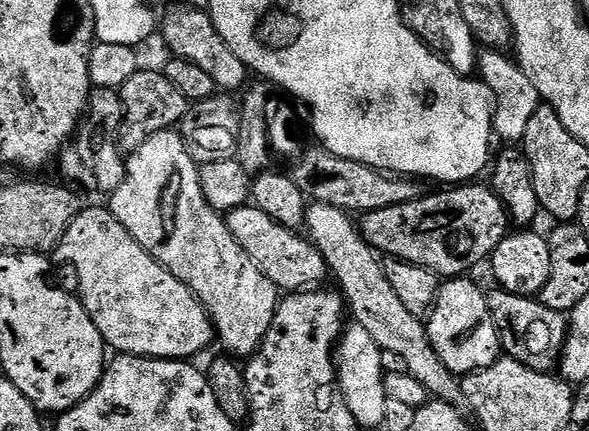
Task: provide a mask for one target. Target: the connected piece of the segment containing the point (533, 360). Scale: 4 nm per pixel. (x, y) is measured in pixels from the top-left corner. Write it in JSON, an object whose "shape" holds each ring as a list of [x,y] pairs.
{"shape":[[[495,289],[487,295],[489,313],[497,325],[499,340],[503,351],[510,358],[521,361],[534,371],[556,370],[559,352],[563,349],[563,340],[567,338],[568,316],[561,311],[554,311],[539,302],[538,298],[525,295],[514,295],[502,289]]]}

